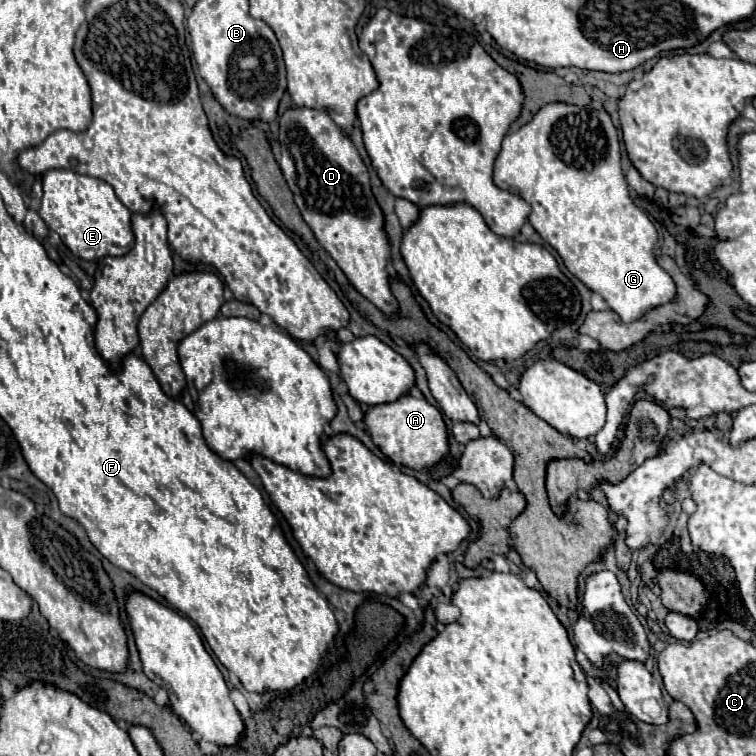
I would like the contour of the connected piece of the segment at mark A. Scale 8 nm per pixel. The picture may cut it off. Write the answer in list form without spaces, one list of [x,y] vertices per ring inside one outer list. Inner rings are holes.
[[[407,394],[389,404],[369,406],[365,412],[365,424],[373,442],[395,464],[413,470],[427,470],[439,464],[449,454],[449,434],[443,416],[421,396]]]

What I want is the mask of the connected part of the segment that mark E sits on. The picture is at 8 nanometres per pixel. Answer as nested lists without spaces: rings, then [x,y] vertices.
[[[47,170],[43,174],[43,200],[39,216],[53,232],[61,236],[63,244],[83,260],[123,256],[135,244],[131,210],[123,206],[113,186],[99,178],[81,176],[71,170]]]

